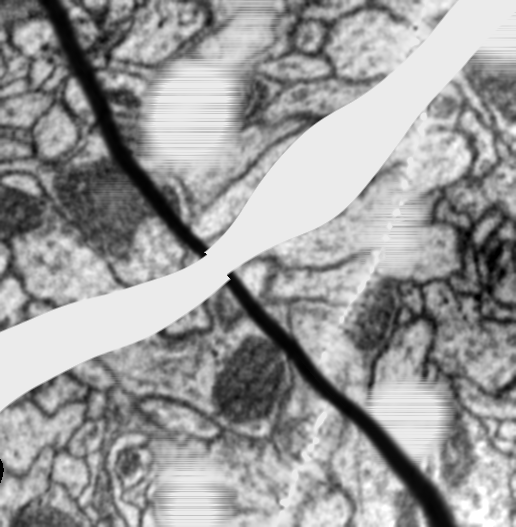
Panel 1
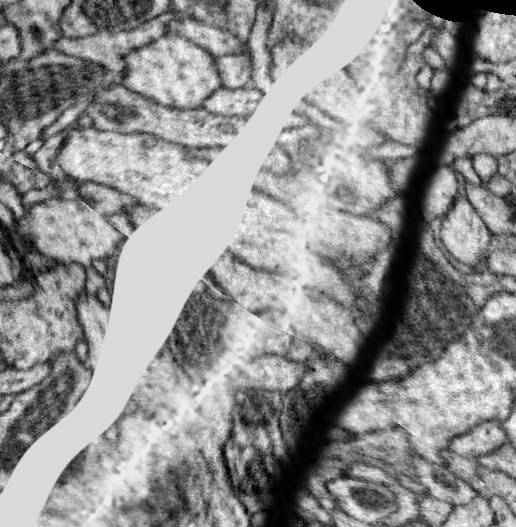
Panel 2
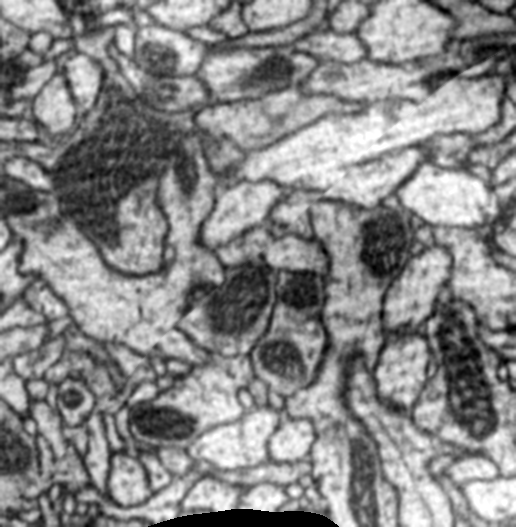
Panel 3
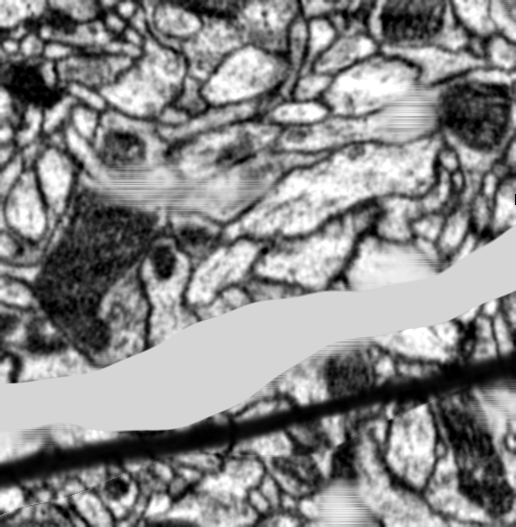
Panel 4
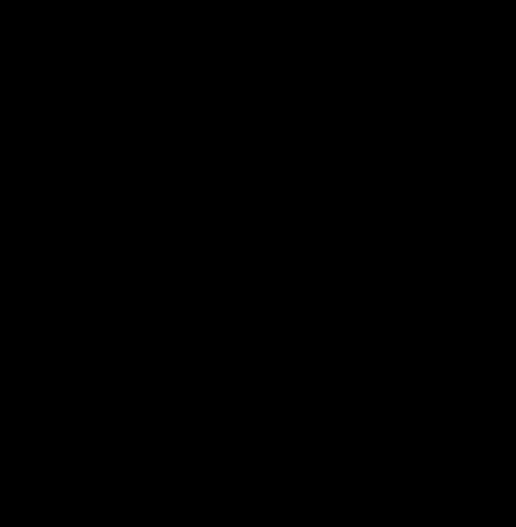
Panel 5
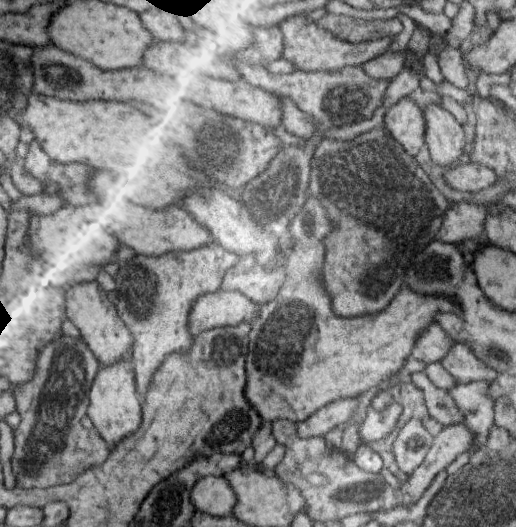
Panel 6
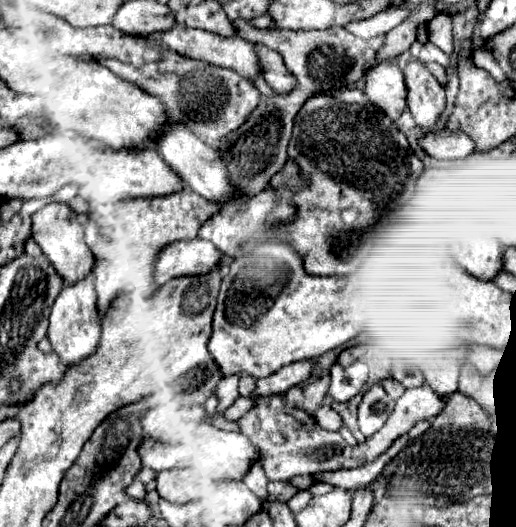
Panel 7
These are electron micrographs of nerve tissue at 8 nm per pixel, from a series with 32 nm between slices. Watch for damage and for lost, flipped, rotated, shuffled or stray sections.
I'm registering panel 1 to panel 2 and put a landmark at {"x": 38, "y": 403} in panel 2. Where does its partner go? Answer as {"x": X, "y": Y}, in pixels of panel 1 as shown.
{"x": 461, "y": 428}

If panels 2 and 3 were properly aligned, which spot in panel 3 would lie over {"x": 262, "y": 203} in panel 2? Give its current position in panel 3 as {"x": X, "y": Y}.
{"x": 317, "y": 130}

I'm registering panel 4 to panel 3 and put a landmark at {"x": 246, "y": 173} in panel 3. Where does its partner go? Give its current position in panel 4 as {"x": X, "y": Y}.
{"x": 219, "y": 242}

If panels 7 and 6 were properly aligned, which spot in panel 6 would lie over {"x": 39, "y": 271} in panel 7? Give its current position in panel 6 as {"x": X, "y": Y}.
{"x": 76, "y": 349}

